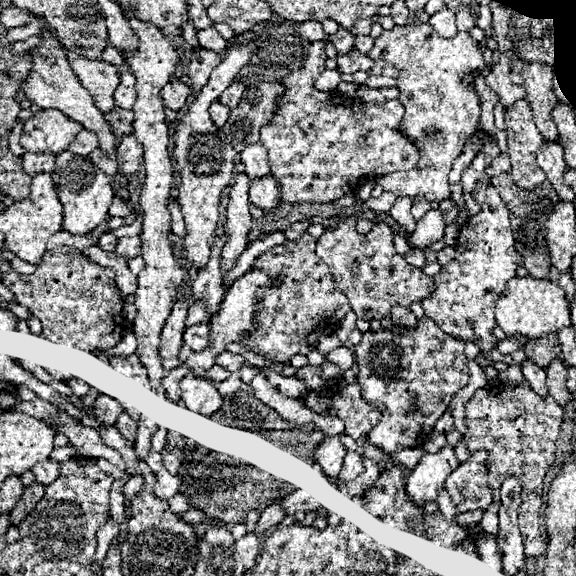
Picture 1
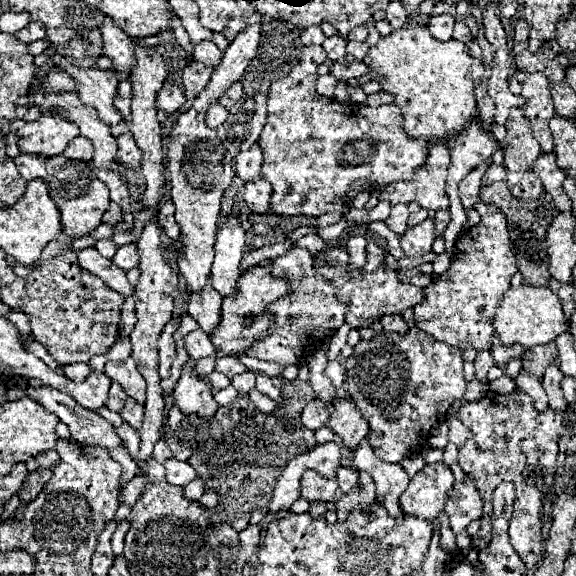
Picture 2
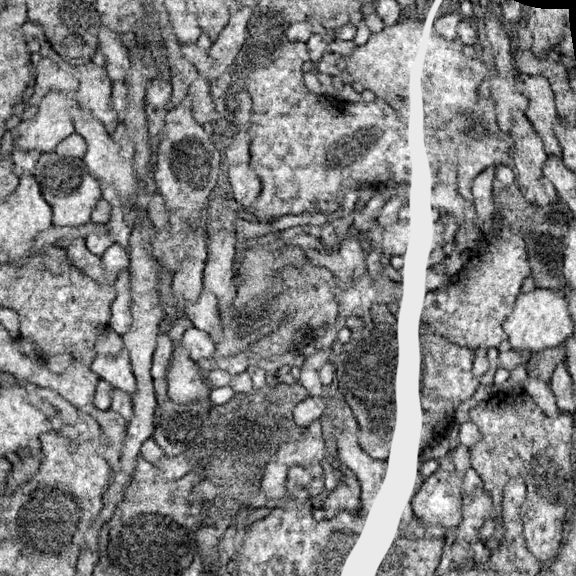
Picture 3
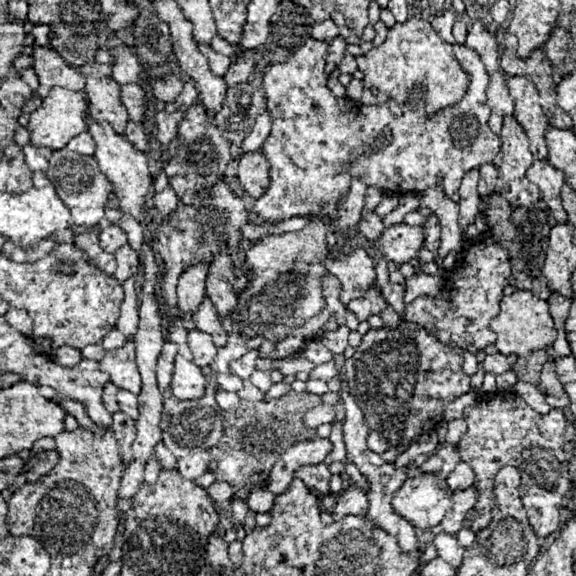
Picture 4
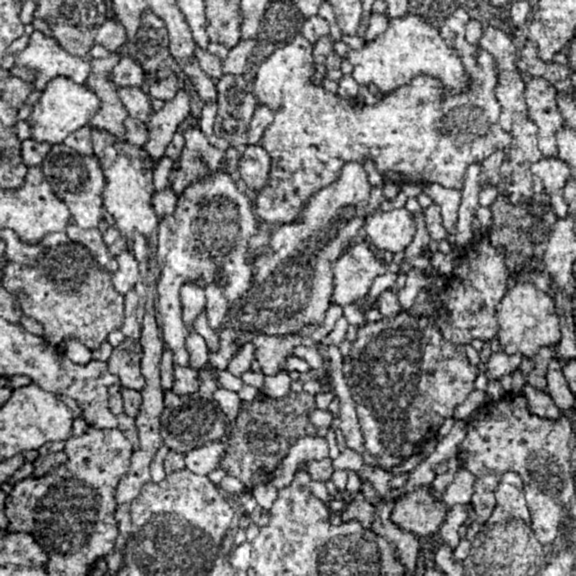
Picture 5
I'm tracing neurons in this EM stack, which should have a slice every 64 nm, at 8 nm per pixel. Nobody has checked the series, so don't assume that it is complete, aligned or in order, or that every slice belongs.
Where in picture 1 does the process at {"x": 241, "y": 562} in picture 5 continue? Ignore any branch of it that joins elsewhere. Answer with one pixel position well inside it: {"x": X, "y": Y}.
{"x": 249, "y": 548}

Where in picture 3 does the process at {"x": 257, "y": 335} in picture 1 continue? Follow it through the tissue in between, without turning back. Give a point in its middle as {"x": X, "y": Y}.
{"x": 321, "y": 309}

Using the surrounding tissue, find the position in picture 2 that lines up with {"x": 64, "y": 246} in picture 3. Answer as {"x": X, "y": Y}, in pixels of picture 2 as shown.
{"x": 75, "y": 248}

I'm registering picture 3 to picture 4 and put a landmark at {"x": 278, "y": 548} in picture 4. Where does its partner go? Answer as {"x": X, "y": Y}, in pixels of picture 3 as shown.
{"x": 271, "y": 544}

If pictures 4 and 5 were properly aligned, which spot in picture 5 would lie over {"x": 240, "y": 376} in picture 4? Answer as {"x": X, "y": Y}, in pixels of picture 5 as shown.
{"x": 234, "y": 376}

